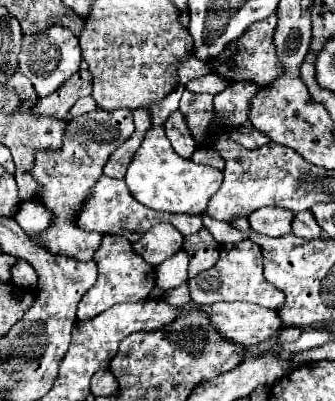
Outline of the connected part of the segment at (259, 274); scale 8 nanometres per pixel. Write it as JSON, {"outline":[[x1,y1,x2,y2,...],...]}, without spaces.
{"outline":[[249,239,233,247,223,247,219,261,211,269,199,273,199,277,193,277,189,281,189,291,191,291,191,299,199,305,207,305,207,303,213,305,221,301,247,301,247,303,257,303,267,309,279,309,285,301,283,293,265,281,261,251]]}

